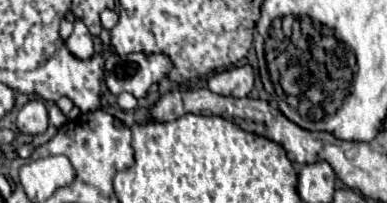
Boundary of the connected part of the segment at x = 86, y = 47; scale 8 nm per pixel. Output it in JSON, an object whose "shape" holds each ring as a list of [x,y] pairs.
{"shape":[[[75,21],[73,35],[65,41],[65,45],[81,61],[87,61],[87,59],[93,57],[93,37],[91,37],[89,29],[81,21]]]}

